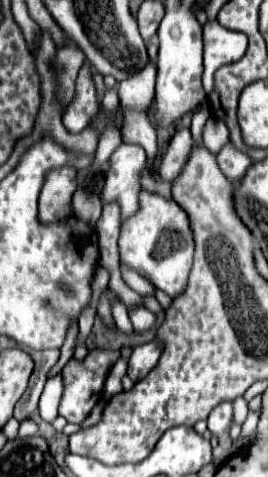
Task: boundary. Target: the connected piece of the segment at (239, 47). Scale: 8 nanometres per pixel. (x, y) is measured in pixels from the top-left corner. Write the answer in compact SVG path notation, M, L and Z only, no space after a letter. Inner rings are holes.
M217 20L205 24L203 28L203 44L205 44L205 70L203 70L203 90L211 94L215 88L215 72L217 68L237 62L247 50L247 36L241 32L233 32L223 28Z

